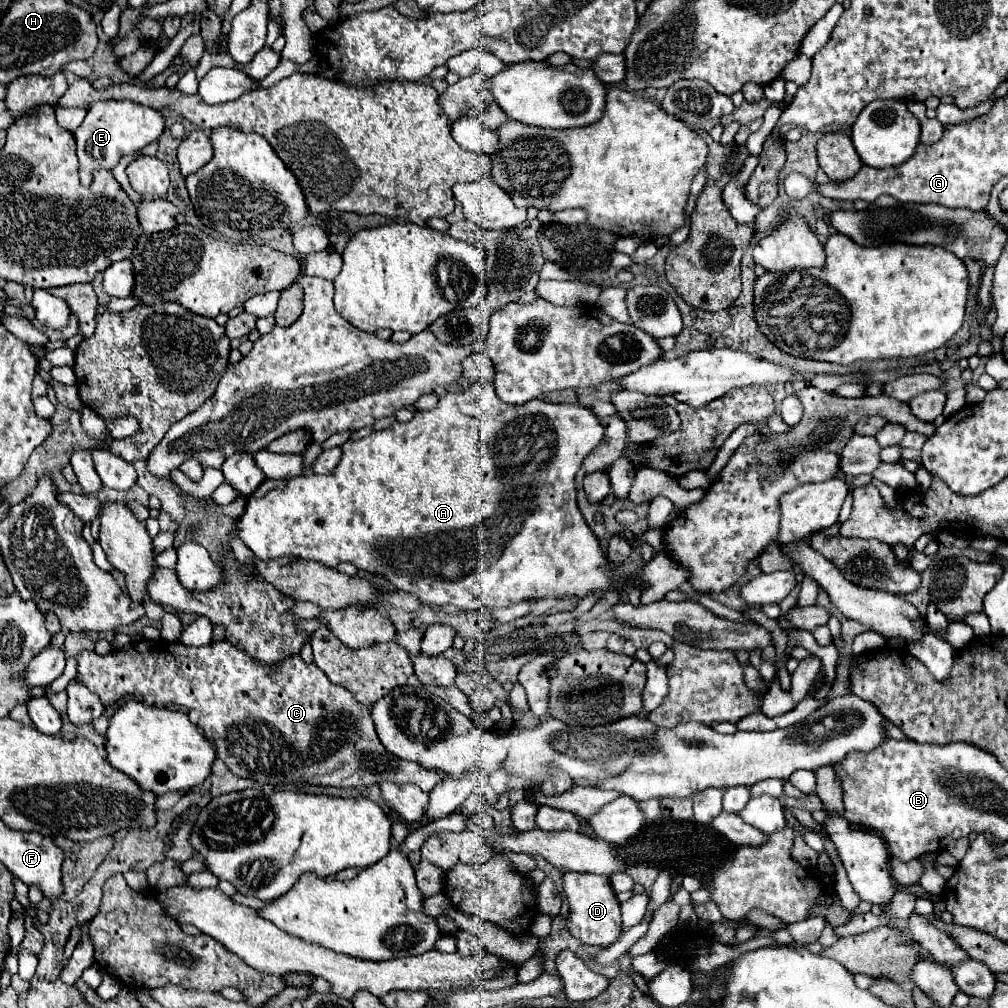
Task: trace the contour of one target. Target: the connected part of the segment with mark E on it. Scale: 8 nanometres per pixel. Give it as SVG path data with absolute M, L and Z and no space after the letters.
M104 100L94 102L80 128L74 132L78 142L78 160L82 164L82 182L90 182L90 176L98 168L112 170L126 154L134 154L158 140L164 132L164 114L156 108L142 106L130 100Z

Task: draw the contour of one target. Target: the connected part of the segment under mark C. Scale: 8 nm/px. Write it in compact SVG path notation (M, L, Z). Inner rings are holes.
M138 640L138 642L132 642L124 648L118 648L118 650L112 650L110 654L106 656L100 656L96 652L82 652L80 656L76 656L78 660L78 680L82 684L86 684L88 688L92 688L92 692L96 692L102 700L104 706L120 700L122 696L140 696L146 704L154 704L154 706L166 706L166 704L178 704L178 706L184 706L188 710L200 710L200 720L198 720L198 726L202 728L206 740L210 744L214 744L216 748L216 754L224 760L224 764L230 768L230 772L234 772L236 776L242 776L242 778L252 778L256 780L258 784L270 784L270 786L282 786L286 782L290 784L314 784L314 786L336 786L336 788L350 788L350 786L370 786L370 784L378 784L378 782L396 782L396 784L406 784L406 782L412 782L416 784L420 790L424 792L430 792L436 784L440 784L446 774L440 772L440 770L430 770L430 768L424 768L416 762L408 762L408 760L400 760L398 756L392 756L378 740L376 736L376 730L374 730L374 724L372 724L372 718L368 716L368 708L364 704L360 704L348 690L332 684L326 674L314 664L314 662L304 662L300 658L300 654L294 654L294 656L286 656L282 662L274 662L272 666L268 664L260 664L258 660L250 658L244 650L232 646L228 640L222 640L222 642L212 642L208 646L200 646L200 648L194 648L194 646L186 646L182 642L166 642L166 640Z

